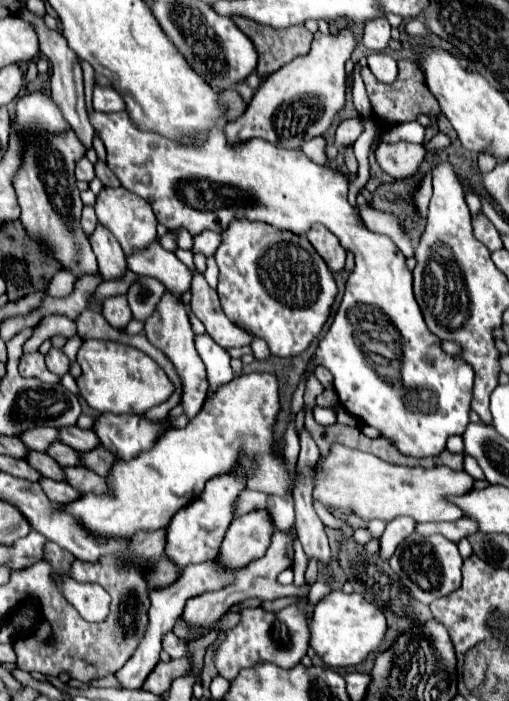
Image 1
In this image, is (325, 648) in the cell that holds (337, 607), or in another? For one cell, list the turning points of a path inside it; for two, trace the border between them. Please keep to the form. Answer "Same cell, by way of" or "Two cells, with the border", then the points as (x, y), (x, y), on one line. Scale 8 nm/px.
Same cell, by way of (323, 634)

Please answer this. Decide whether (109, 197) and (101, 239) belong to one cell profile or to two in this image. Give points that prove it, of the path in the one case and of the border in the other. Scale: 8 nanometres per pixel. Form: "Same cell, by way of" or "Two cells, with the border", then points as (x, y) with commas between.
Two cells, with the border (99, 223), (102, 226), (104, 226), (104, 228), (107, 228), (115, 236), (115, 239), (120, 243), (122, 250), (127, 255)

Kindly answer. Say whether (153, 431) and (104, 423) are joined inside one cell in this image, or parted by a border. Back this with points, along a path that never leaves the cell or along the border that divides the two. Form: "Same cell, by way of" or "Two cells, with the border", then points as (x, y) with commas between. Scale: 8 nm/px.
Same cell, by way of (133, 431)

